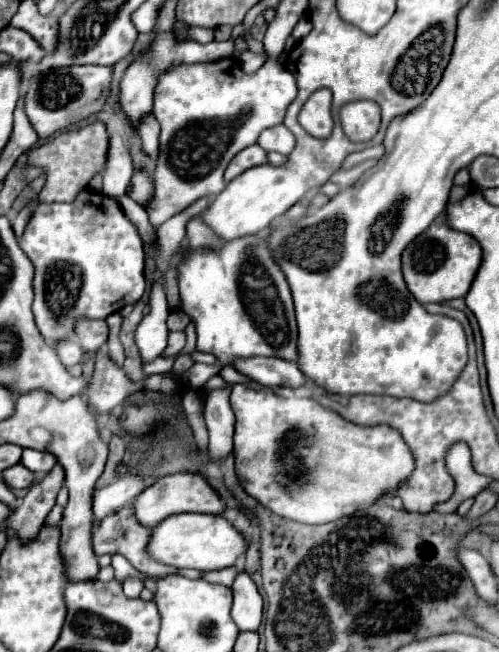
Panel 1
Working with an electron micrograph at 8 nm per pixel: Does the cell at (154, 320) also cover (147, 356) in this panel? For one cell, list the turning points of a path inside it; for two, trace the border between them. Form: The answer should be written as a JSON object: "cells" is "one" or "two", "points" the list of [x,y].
{"cells":"one","points":[[147,354]]}

